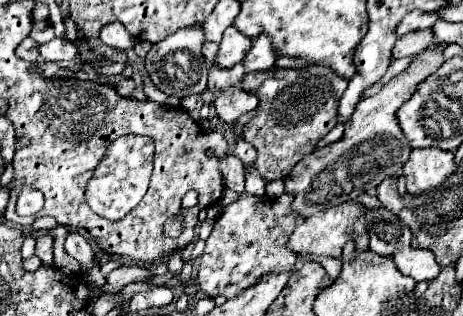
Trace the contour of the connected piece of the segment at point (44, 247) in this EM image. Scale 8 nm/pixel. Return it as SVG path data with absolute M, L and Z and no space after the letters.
M40 236L40 238L36 238L36 256L42 260L44 266L54 266L52 248L54 248L52 236Z

